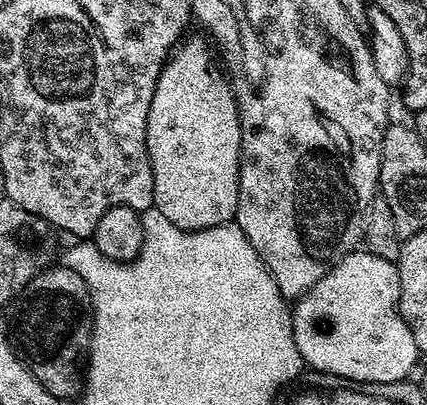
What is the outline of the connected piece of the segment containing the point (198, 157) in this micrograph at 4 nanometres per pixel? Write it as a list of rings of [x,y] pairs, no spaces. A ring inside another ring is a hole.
[[[202,33],[197,34],[187,34],[170,58],[166,60],[166,66],[163,67],[160,77],[156,81],[156,93],[152,93],[152,109],[148,109],[148,133],[146,134],[146,144],[152,165],[152,177],[154,178],[154,207],[161,215],[168,217],[168,221],[172,221],[172,225],[185,231],[203,231],[209,227],[219,227],[231,222],[237,216],[238,178],[240,177],[240,161],[242,160],[242,118],[238,115],[238,101],[234,97],[234,89],[230,86],[229,78],[223,72],[222,75],[218,72],[218,67],[214,64],[213,57],[210,56],[212,47],[207,36]]]

